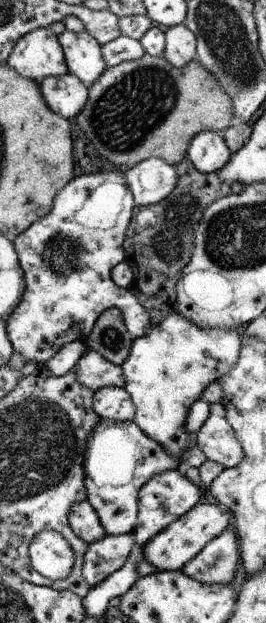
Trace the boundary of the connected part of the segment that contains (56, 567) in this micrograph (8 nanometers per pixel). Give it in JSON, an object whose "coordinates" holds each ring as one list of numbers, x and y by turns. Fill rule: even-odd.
{"coordinates":[[52,530,36,535,28,552,31,567,52,580,67,578,74,565,70,544,60,533]]}

